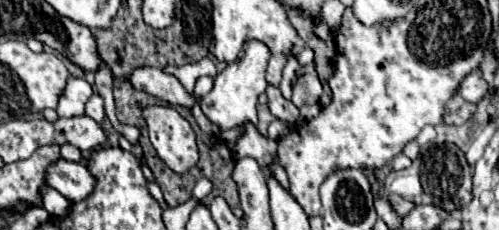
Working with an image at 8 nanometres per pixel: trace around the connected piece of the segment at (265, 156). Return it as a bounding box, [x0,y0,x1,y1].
[234,122,276,176]

